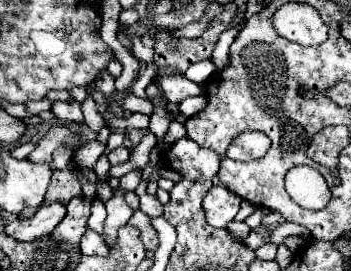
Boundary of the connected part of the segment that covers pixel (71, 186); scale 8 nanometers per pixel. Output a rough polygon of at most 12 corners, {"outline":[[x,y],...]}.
{"outline":[[53,169],[43,205],[69,203],[83,195],[79,181],[67,169]]}

